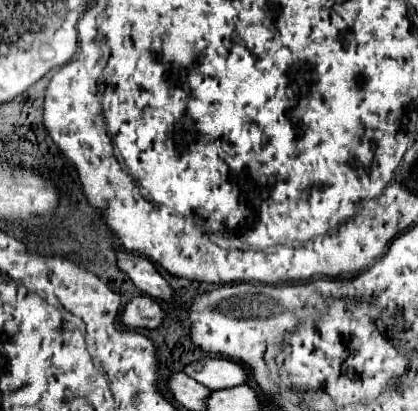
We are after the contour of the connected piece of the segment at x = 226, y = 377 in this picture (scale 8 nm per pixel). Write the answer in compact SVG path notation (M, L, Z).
M202 357L186 365L184 373L188 373L188 377L192 377L194 381L202 383L212 391L236 387L248 379L248 373L244 371L244 367L240 367L230 359L220 359L220 357Z

